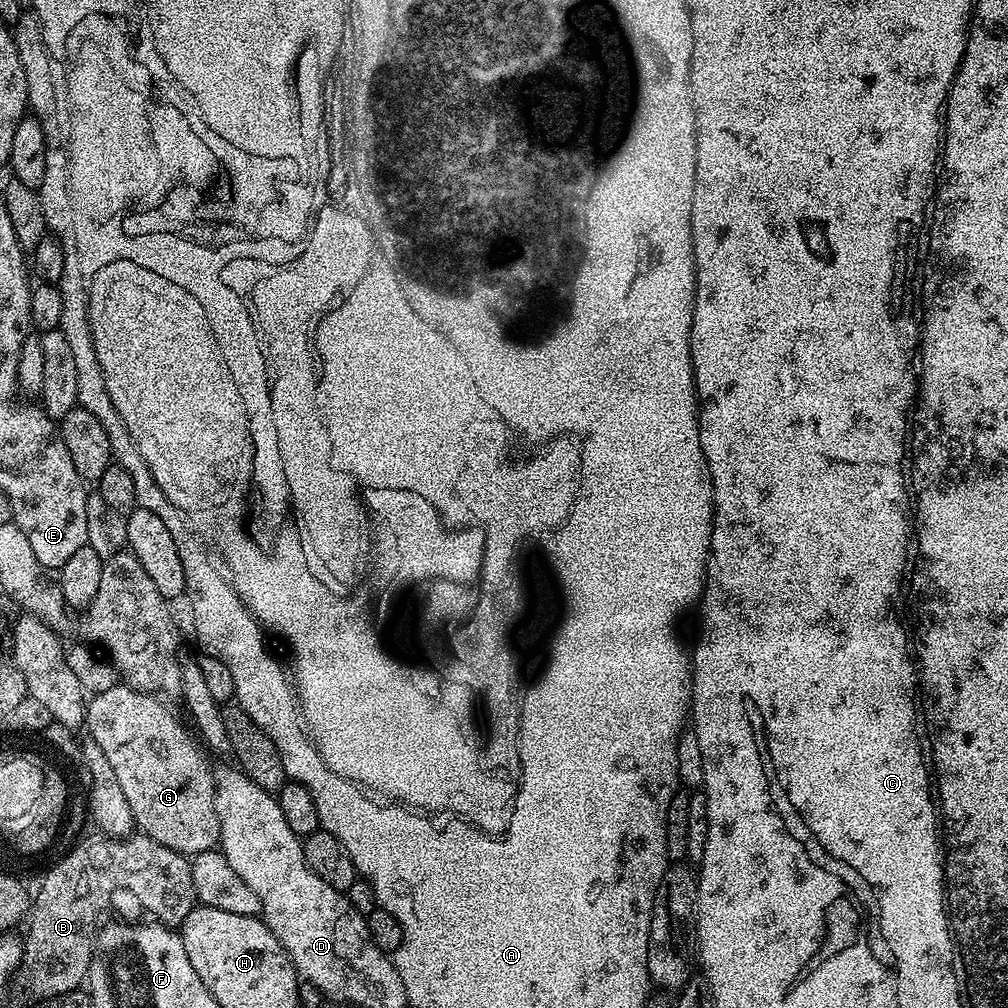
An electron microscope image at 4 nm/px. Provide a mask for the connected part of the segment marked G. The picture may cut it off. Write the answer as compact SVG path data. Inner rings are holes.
M117 682L110 690L102 690L102 694L92 696L87 701L86 732L102 746L107 761L114 769L130 804L135 827L143 835L154 838L154 842L162 842L162 846L170 846L170 850L191 858L199 852L213 851L220 842L216 777L213 769L208 769L208 760L200 753L201 745L189 725L184 725L179 714L164 700L167 699L150 692L139 692L123 682Z

